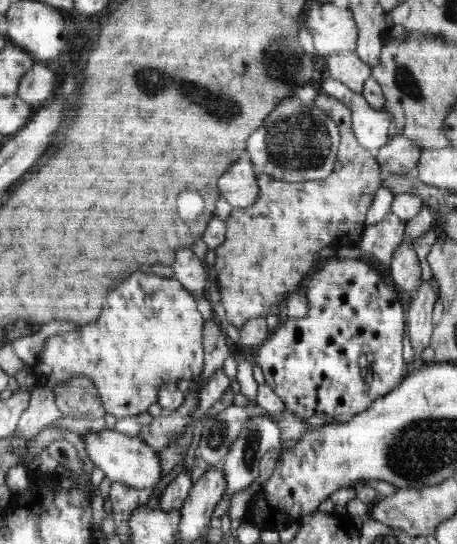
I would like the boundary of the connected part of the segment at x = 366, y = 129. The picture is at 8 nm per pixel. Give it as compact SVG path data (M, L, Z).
M333 77L327 78L323 84L317 86L351 109L351 124L355 137L362 147L376 157L378 150L386 145L394 130L393 117L389 112L384 108L371 107L362 93L353 91Z

